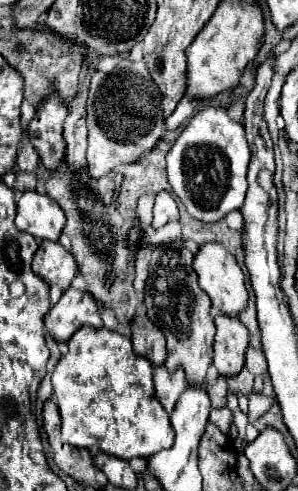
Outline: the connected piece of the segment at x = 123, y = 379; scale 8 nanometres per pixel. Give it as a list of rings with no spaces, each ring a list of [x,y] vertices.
[[[83,326],[71,336],[69,352],[57,362],[53,370],[53,396],[57,400],[63,426],[63,440],[77,448],[99,448],[105,454],[131,460],[135,456],[149,458],[159,450],[171,446],[171,424],[163,406],[153,392],[153,368],[147,358],[137,356],[131,346],[131,338],[107,328]]]

